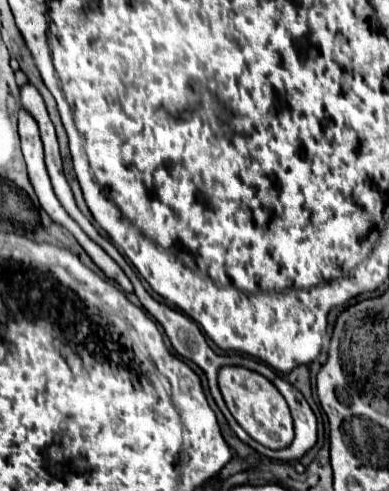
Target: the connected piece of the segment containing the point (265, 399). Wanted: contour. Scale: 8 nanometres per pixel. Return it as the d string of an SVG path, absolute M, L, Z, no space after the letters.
M226 365L218 371L218 387L232 417L254 441L268 449L284 449L290 445L294 439L294 425L292 425L290 409L284 397L278 393L278 389L274 389L274 385L270 385L266 377L260 377L256 371L250 371L246 367Z

